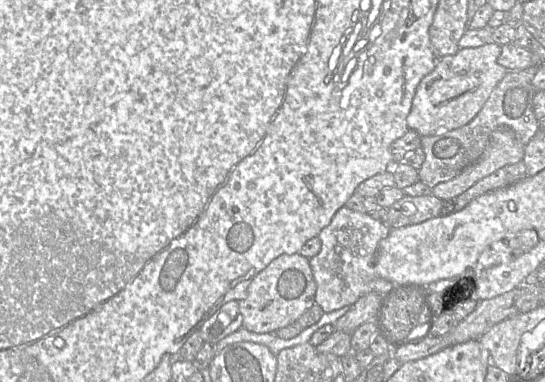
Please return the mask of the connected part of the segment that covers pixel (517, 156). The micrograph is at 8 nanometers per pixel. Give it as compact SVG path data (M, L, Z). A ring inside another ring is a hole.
M499 128L490 137L489 144L477 162L464 169L455 178L442 182L432 189L432 194L443 201L454 201L480 179L510 164L521 162L525 145L509 128Z

